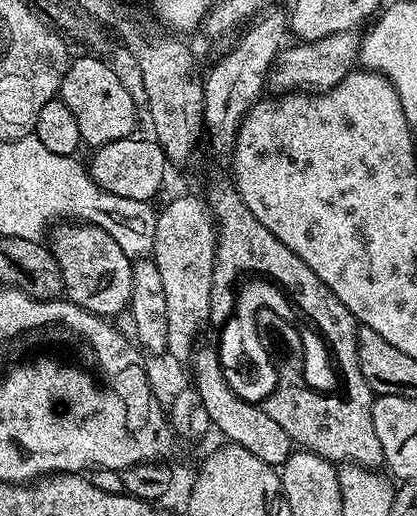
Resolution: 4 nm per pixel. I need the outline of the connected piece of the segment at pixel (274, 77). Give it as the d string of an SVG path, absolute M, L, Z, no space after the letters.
M353 31L330 35L318 41L292 43L296 45L281 48L268 74L267 84L271 87L273 85L277 89L275 92L280 95L289 90L311 91L313 94L325 93L326 90L333 89L335 85L342 83L342 79L346 79L346 75L357 68L361 40L361 34Z

